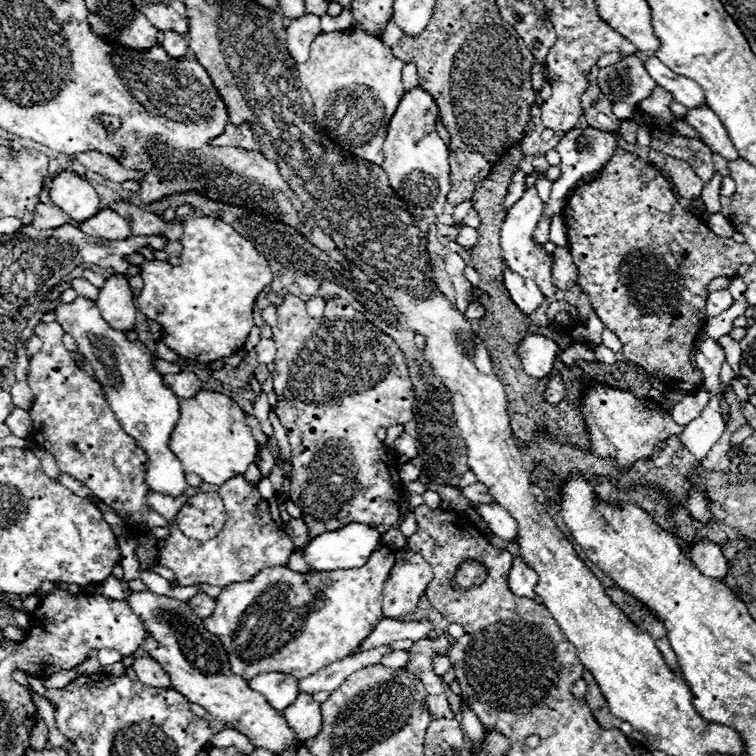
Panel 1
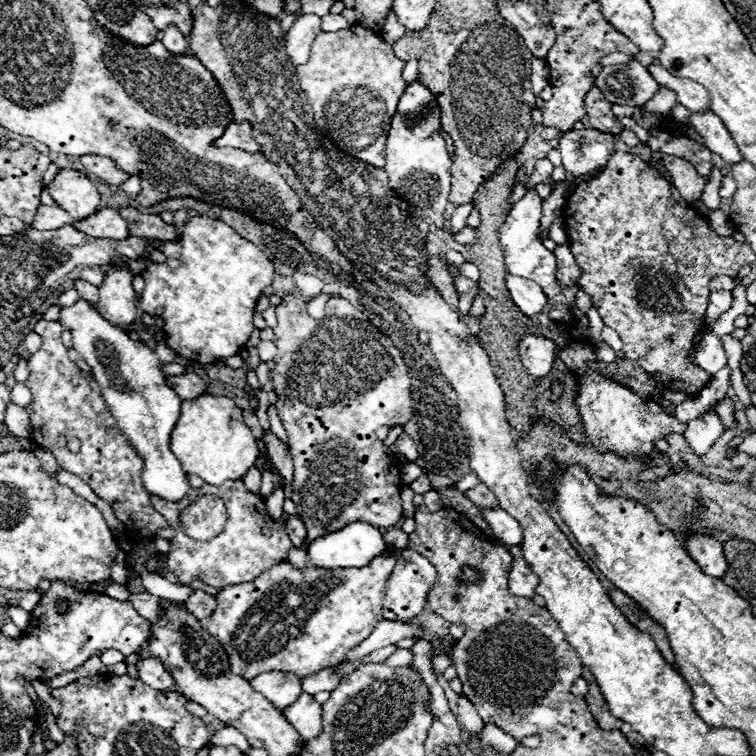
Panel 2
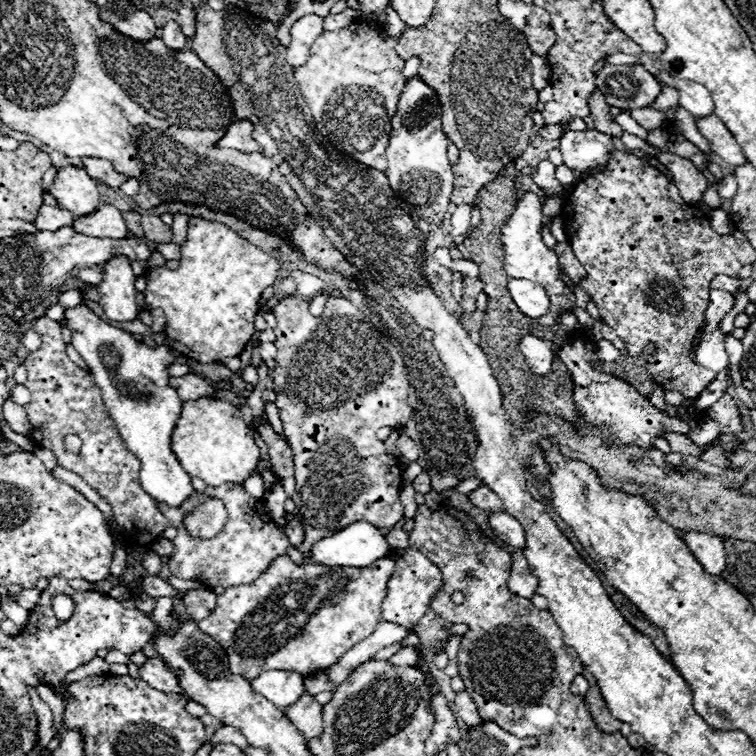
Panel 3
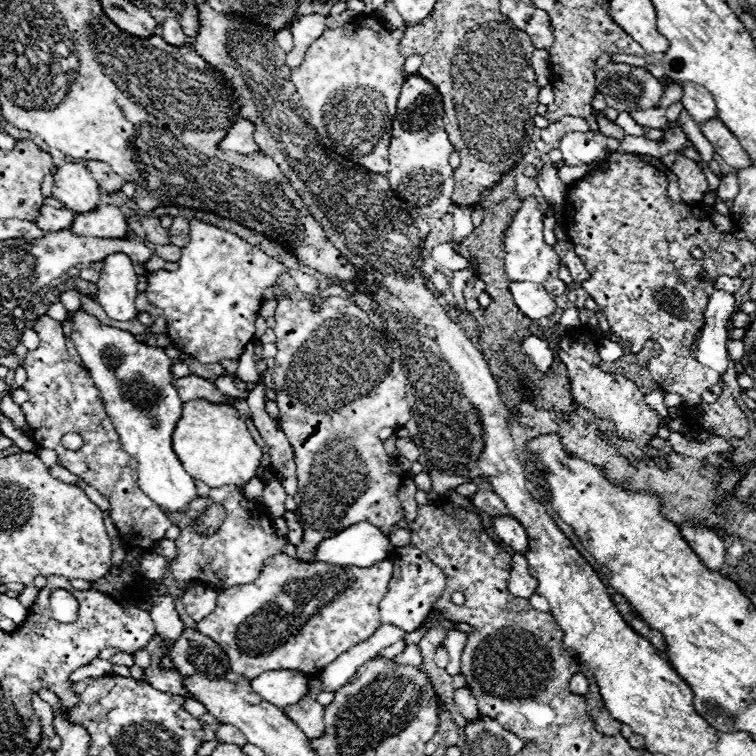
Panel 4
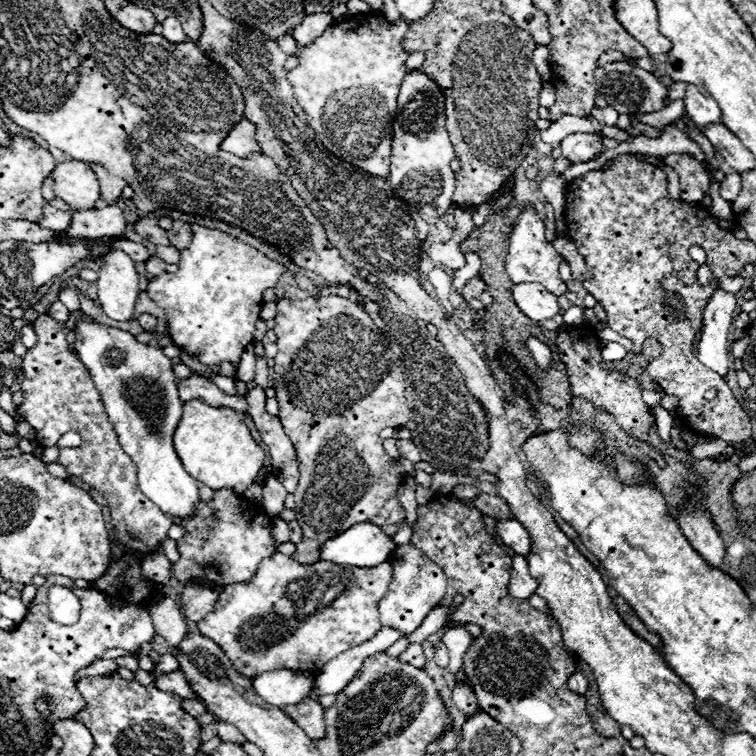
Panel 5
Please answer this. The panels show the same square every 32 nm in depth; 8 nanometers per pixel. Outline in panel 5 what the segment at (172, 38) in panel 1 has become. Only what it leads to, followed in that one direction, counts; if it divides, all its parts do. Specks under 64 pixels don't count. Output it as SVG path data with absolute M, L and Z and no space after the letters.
M166 18L164 22L162 22L162 26L164 26L164 32L162 32L162 36L168 40L168 42L186 42L188 40L188 36L182 32L182 26L180 26L180 22L176 20L176 18Z

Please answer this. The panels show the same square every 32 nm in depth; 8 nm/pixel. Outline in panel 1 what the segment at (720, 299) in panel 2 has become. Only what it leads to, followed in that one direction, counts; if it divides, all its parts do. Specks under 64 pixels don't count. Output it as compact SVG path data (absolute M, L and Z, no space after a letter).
M716 290L716 292L710 292L708 294L708 300L706 300L706 314L708 318L710 316L716 316L724 310L728 310L732 306L732 296L728 290Z

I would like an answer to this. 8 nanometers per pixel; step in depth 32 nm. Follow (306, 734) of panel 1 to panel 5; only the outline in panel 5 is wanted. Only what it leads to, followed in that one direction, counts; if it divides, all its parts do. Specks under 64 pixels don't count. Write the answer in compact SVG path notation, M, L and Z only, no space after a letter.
M310 696L304 698L304 702L298 702L296 706L286 706L284 712L304 730L308 738L324 738L324 708Z

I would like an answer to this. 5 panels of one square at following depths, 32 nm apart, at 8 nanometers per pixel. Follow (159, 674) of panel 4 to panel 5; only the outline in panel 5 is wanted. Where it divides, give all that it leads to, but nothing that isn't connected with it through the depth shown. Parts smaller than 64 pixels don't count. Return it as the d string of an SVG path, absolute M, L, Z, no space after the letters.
M170 672L170 674L162 674L158 680L156 680L156 688L162 690L162 692L172 692L172 694L178 694L182 698L196 698L196 694L190 690L186 678L182 672Z

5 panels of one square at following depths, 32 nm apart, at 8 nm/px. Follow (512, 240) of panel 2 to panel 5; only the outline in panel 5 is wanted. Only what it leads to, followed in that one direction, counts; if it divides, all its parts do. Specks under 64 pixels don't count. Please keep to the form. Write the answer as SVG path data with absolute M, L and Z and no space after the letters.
M526 206L526 210L520 212L516 224L508 234L506 274L510 276L512 282L538 282L546 286L546 290L552 290L552 294L562 296L566 292L566 282L558 276L558 264L560 256L556 254L554 246L548 244L544 238L544 222L536 214L534 206Z

